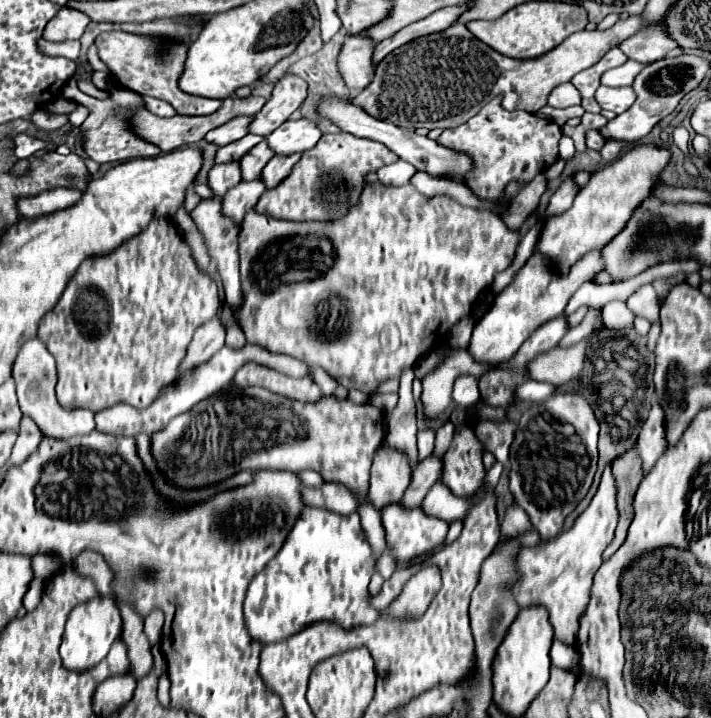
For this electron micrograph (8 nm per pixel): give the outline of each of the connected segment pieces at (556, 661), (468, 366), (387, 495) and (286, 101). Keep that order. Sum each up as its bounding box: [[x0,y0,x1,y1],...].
[[550,642,574,668],[422,346,496,416],[368,446,412,508],[250,74,308,136]]

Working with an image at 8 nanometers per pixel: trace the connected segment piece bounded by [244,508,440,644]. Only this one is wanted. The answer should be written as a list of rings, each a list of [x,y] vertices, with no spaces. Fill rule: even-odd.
[[[306,508],[300,512],[300,520],[296,520],[296,526],[292,526],[284,542],[280,554],[250,582],[244,600],[246,628],[254,640],[264,644],[282,642],[316,622],[334,622],[342,630],[354,630],[372,624],[376,618],[396,621],[408,616],[418,618],[440,590],[439,568],[422,567],[387,609],[376,612],[370,606],[368,594],[376,558],[358,514],[340,516],[330,510]]]

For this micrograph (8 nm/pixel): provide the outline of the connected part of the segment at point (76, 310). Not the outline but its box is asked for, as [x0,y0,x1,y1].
[38,218,219,414]

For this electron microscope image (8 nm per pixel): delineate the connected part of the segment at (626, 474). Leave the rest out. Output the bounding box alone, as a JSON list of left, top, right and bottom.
[604,448,644,560]

